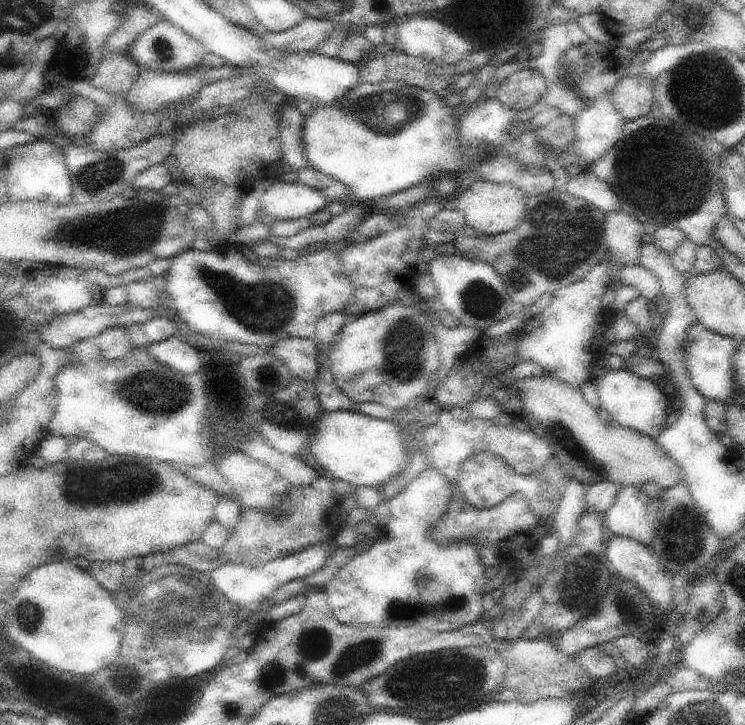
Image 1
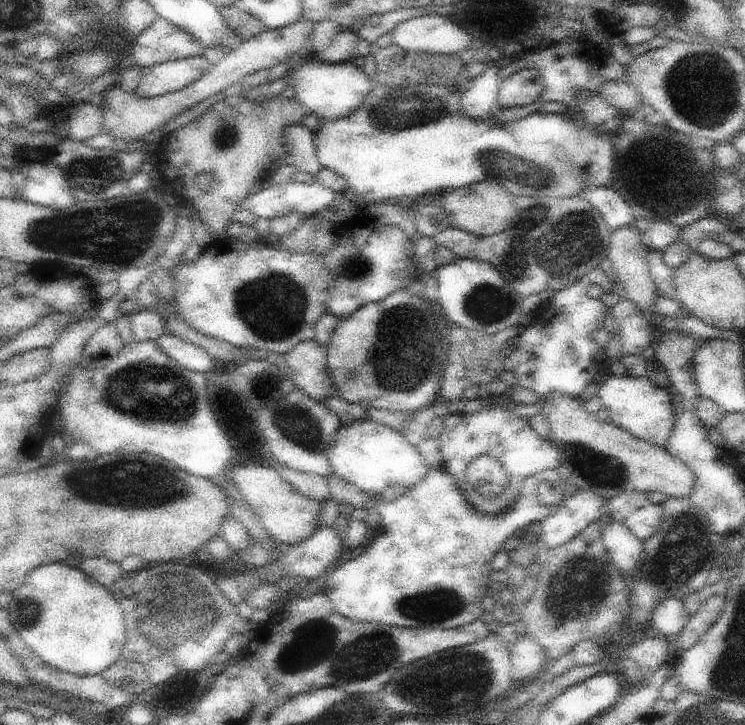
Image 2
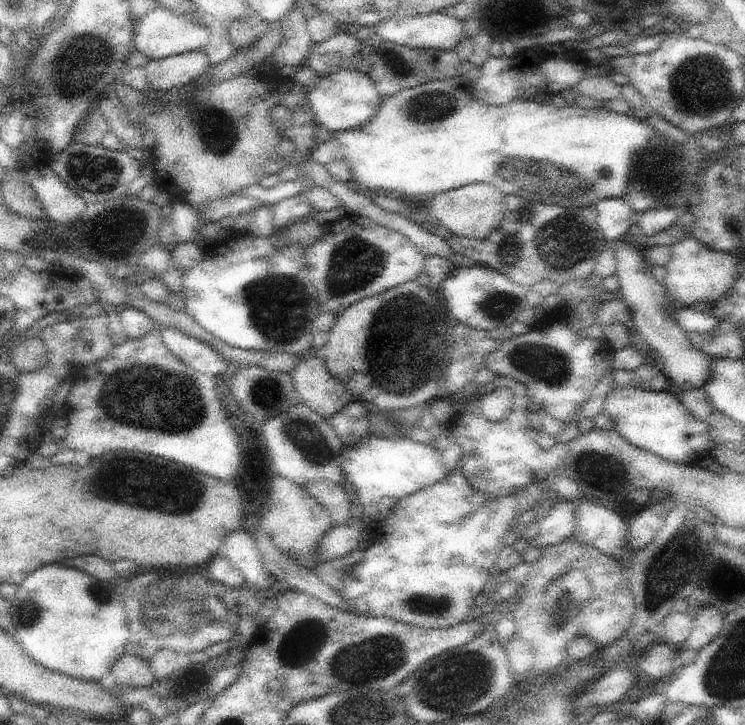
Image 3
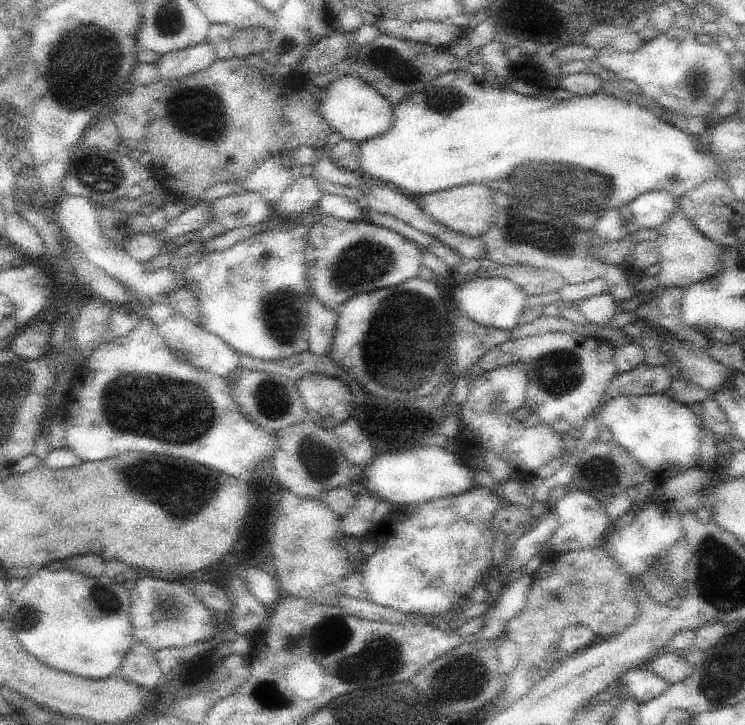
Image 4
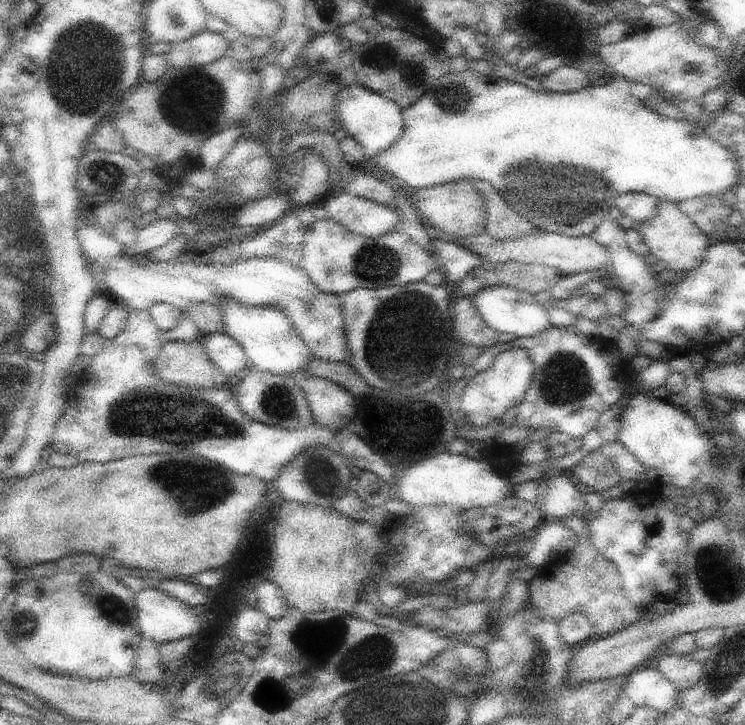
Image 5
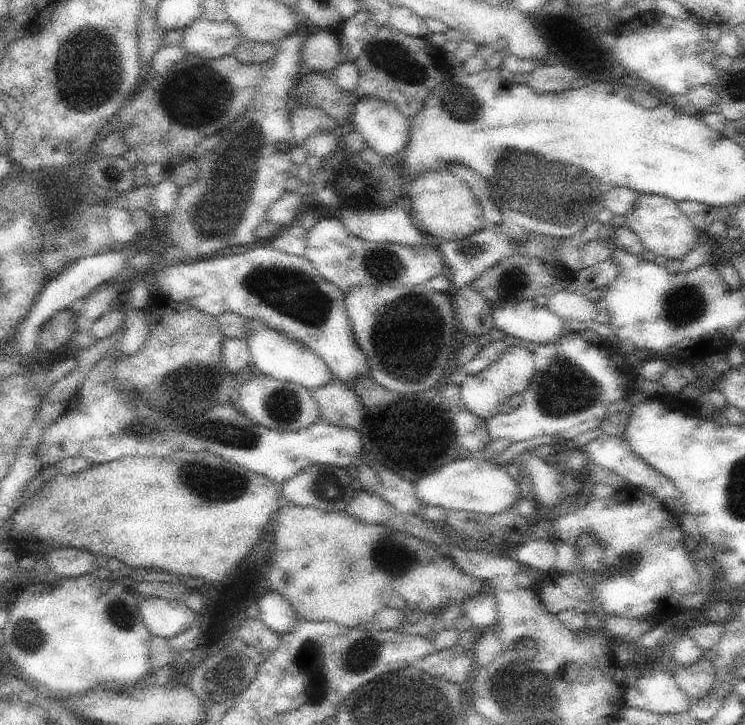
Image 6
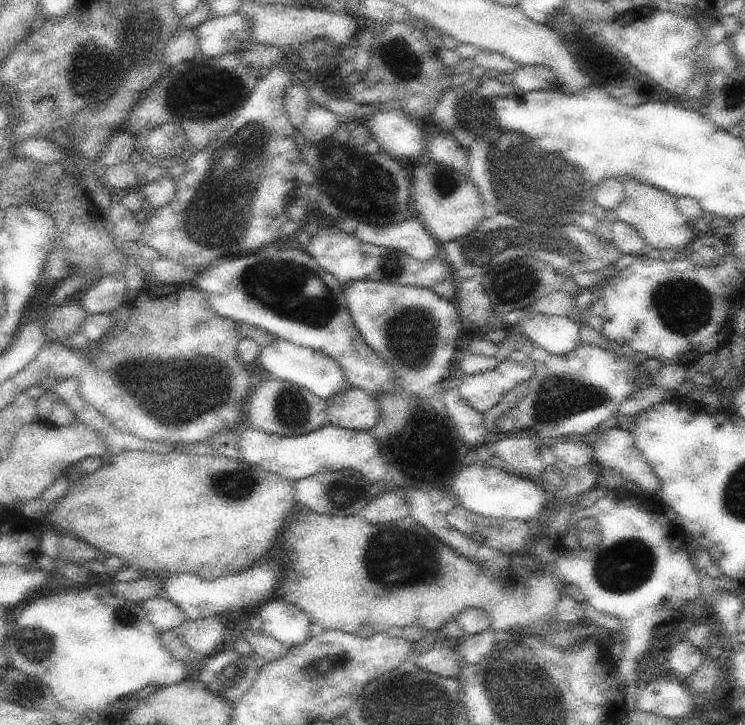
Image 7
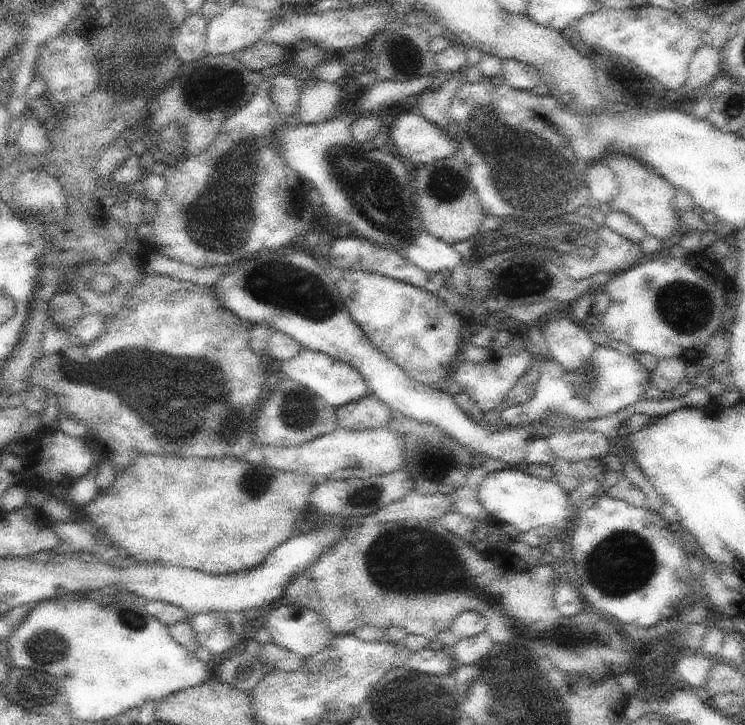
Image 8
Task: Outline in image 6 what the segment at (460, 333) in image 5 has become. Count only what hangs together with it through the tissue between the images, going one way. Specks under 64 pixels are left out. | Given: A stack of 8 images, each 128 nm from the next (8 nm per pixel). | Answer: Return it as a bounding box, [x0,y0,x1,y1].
[451,285,495,336]

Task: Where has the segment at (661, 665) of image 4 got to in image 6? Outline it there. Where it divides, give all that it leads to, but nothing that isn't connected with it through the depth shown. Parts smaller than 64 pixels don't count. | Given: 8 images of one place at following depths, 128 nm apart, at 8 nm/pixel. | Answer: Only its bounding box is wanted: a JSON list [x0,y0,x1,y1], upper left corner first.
[670,658,715,701]

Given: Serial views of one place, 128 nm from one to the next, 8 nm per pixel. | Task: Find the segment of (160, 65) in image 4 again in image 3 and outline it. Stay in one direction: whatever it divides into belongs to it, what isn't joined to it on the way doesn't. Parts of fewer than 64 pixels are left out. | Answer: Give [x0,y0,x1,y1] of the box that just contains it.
[145,51,210,91]

